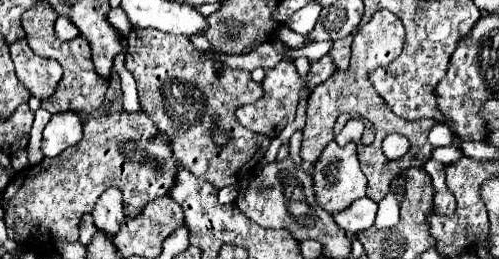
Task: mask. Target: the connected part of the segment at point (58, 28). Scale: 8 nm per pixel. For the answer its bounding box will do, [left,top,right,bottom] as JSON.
[55,17,79,41]

